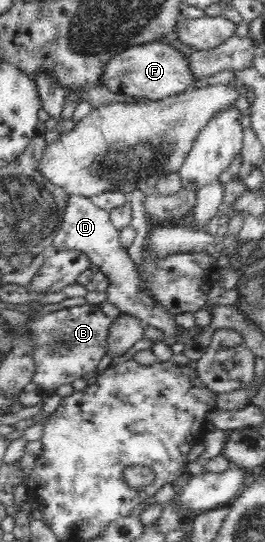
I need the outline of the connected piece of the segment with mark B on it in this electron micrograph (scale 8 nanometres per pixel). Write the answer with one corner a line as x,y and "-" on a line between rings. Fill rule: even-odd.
84,304
58,309
45,315
28,317
28,330
34,342
36,373
32,382
39,386
38,392
46,394
58,387
72,384
84,374
96,372
96,367
106,355
106,339
111,319
98,305

